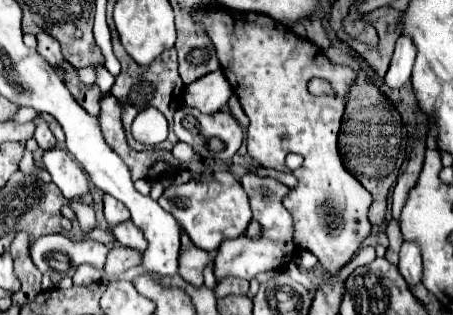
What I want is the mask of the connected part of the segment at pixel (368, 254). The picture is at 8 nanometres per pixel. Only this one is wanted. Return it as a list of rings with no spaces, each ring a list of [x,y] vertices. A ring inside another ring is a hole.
[[[362,247],[352,260],[338,273],[338,278],[345,281],[347,277],[359,266],[370,264],[376,258],[375,248]]]

